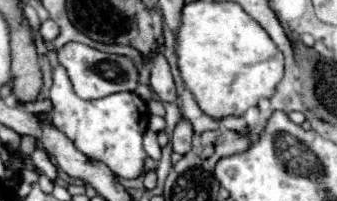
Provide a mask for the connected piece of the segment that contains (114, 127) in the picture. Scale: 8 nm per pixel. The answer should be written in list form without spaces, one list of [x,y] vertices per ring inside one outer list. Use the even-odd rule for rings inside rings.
[[[63,66],[53,70],[53,86],[49,94],[53,102],[51,124],[59,128],[79,152],[91,160],[99,160],[121,178],[137,178],[143,170],[147,152],[143,150],[143,132],[149,122],[149,110],[145,100],[133,92],[117,92],[99,100],[83,100],[73,92]]]

